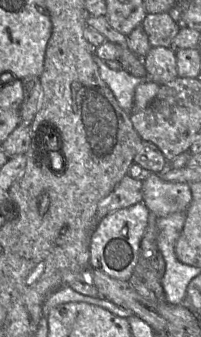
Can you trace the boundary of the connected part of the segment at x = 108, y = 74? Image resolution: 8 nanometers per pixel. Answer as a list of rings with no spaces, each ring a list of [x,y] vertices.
[[[94,55],[94,61],[98,66],[102,80],[112,91],[119,106],[130,115],[133,111],[133,96],[135,88],[142,82],[148,81],[146,78],[137,78],[123,69],[112,70],[104,61]]]

